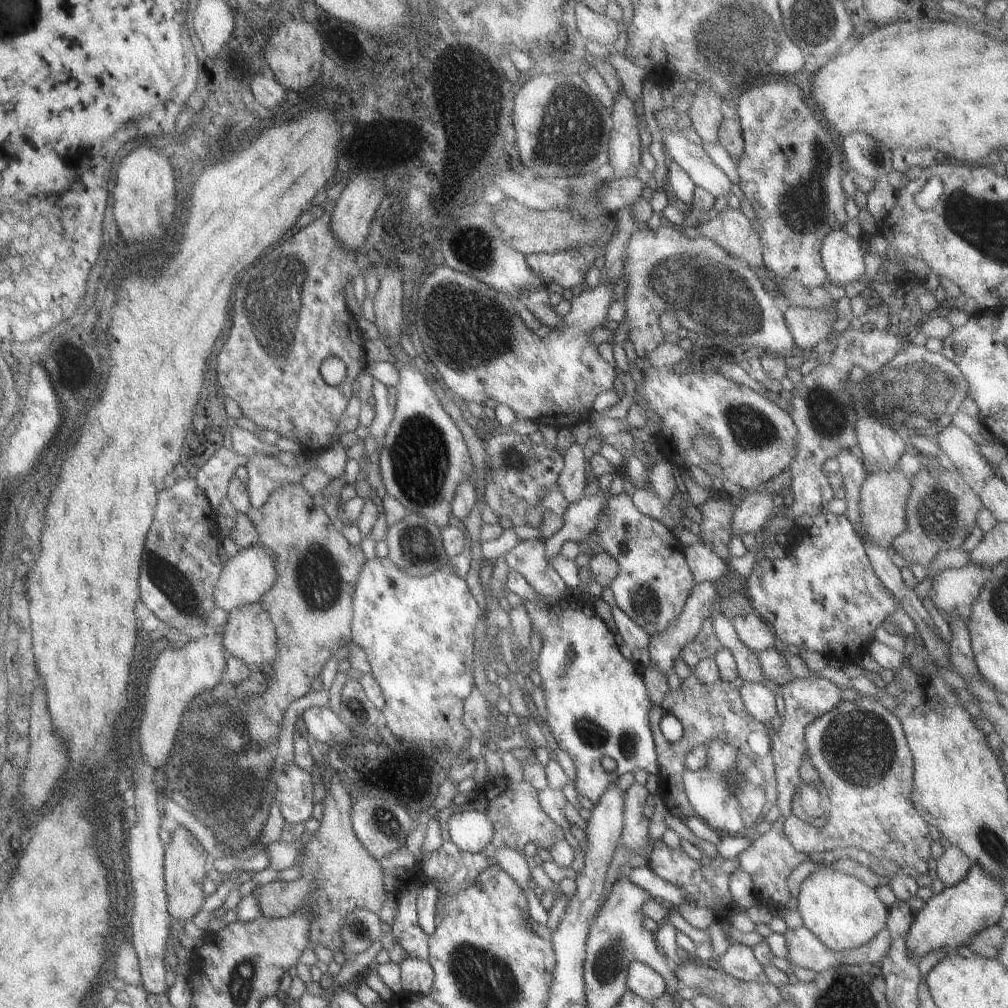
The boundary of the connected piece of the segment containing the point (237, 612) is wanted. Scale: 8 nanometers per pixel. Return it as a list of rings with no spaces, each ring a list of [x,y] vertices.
[[[258,602],[231,609],[220,630],[225,659],[234,656],[245,663],[247,668],[259,669],[261,664],[269,664],[276,657],[275,628],[268,617],[268,612]]]

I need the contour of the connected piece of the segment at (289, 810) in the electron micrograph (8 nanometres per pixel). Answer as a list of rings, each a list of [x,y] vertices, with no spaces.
[[[292,763],[275,778],[272,800],[279,804],[281,816],[287,825],[303,824],[311,816],[314,801],[309,775]]]

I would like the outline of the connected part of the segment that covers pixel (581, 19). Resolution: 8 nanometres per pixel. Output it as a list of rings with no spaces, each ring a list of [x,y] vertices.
[[[583,4],[575,6],[575,20],[577,20],[579,34],[599,44],[613,44],[622,28],[614,20],[607,20],[605,16],[593,14],[593,11]]]

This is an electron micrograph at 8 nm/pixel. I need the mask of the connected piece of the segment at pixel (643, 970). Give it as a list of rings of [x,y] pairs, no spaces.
[[[631,961],[626,970],[626,990],[650,1001],[665,993],[664,978],[646,964]]]

